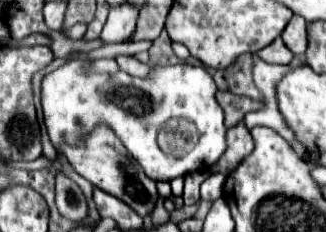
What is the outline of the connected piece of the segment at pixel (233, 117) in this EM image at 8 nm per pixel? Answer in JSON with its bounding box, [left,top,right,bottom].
[217,91,261,127]

